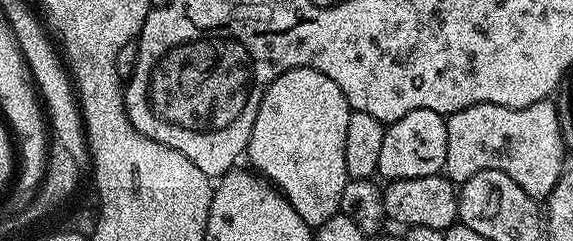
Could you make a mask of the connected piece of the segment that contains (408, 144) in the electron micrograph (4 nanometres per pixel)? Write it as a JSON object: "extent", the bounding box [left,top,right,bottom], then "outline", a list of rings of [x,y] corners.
{"extent":[378,109,448,181],"outline":[[[414,109],[406,113],[406,117],[387,124],[382,137],[382,154],[378,157],[379,178],[391,181],[441,174],[446,161],[447,124],[448,120],[445,116],[430,109]]]}

